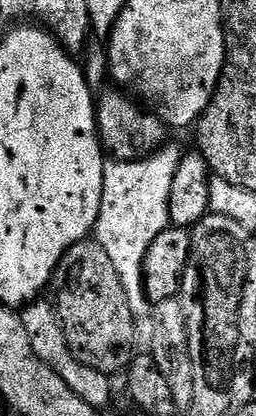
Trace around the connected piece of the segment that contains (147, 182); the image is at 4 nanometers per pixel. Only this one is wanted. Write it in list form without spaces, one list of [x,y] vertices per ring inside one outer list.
[[[153,153],[147,158],[139,158],[133,163],[134,168],[129,168],[126,162],[108,161],[103,168],[103,191],[101,192],[101,210],[95,221],[93,231],[94,241],[101,244],[101,248],[105,248],[105,252],[109,252],[109,260],[113,260],[113,268],[117,268],[117,276],[120,279],[142,277],[142,267],[145,256],[149,252],[149,248],[153,244],[153,240],[157,240],[157,236],[161,236],[161,232],[168,229],[170,216],[169,204],[170,189],[173,185],[173,176],[177,172],[179,158],[159,158],[158,153]]]

